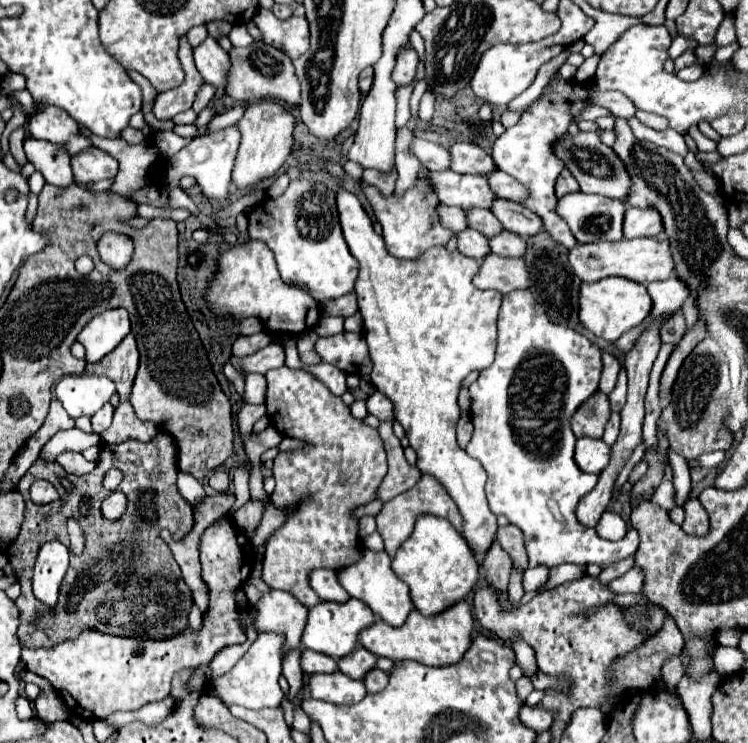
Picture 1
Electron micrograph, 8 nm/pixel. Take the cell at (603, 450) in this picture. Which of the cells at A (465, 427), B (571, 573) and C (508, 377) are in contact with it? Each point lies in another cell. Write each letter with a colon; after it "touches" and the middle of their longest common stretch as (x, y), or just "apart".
A: apart
B: apart
C: touches (576, 462)

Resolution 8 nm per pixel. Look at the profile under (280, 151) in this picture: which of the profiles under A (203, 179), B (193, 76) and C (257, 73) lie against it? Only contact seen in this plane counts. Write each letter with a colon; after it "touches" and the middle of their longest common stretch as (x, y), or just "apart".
A: touches (236, 152)
B: apart
C: touches (270, 99)

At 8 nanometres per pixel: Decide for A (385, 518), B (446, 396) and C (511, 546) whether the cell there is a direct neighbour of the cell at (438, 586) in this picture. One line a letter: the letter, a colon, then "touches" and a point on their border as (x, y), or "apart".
A: touches (430, 515)
B: touches (470, 546)
C: apart

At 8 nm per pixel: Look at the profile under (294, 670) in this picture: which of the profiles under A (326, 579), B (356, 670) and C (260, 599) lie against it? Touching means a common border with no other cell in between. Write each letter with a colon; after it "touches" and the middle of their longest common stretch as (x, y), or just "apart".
A: apart
B: apart
C: touches (291, 649)

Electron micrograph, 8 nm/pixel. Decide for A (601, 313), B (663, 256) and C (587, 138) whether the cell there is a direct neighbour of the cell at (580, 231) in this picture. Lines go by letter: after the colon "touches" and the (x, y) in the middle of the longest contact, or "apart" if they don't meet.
A: apart
B: touches (600, 240)
C: touches (602, 195)

